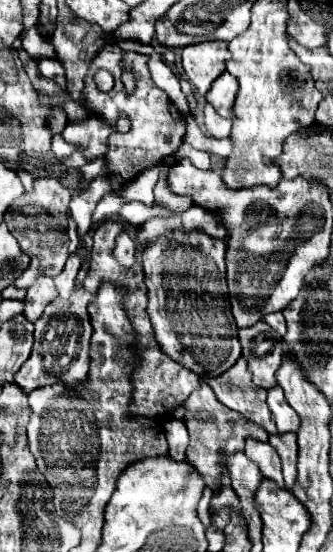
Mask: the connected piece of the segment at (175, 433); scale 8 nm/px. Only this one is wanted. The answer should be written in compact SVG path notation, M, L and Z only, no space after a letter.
M168 419L164 423L164 431L166 431L168 445L170 445L170 457L174 461L184 461L184 451L188 447L186 425L182 425L182 421L178 419Z

